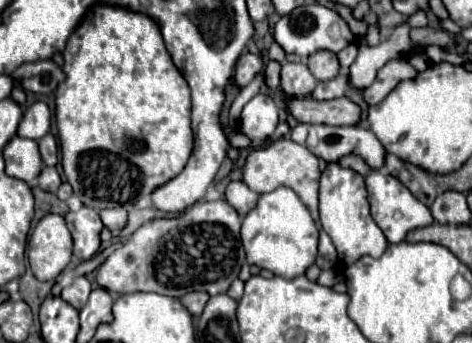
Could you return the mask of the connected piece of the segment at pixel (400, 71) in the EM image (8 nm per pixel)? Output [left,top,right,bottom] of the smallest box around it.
[362,58,418,104]

